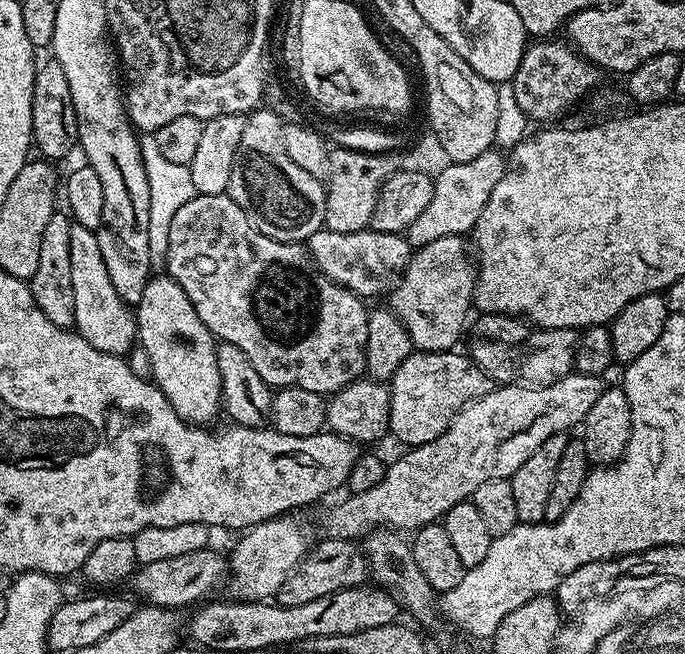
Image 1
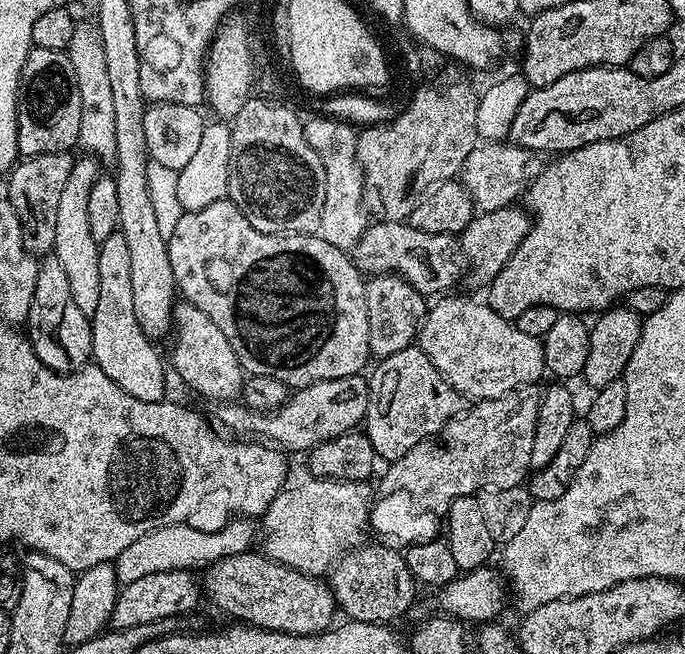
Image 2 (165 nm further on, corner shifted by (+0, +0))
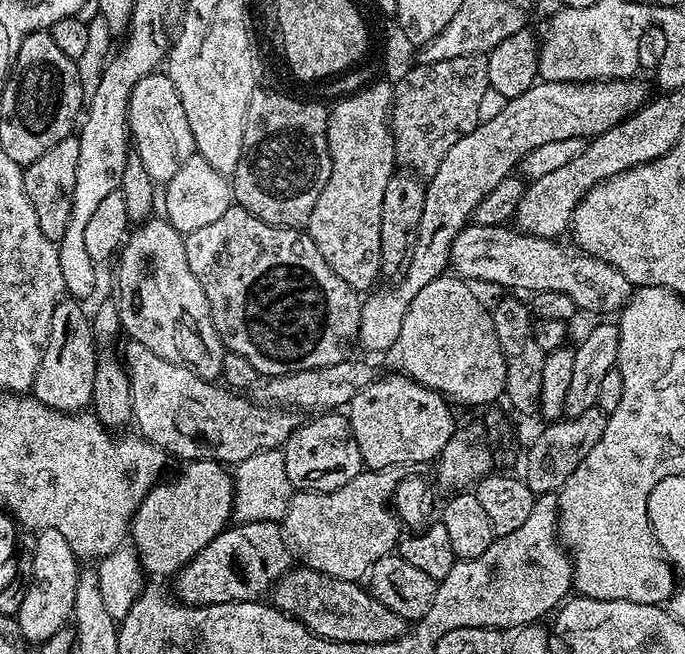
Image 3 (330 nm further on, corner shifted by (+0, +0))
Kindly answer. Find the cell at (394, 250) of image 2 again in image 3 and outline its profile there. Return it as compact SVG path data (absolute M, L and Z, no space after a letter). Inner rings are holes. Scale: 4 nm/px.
M475 222L463 228L457 234L451 246L451 258L449 260L451 269L461 279L470 282L488 282L514 290L530 290L529 293L554 292L566 294L574 302L574 306L581 313L589 312L592 318L612 318L621 312L632 299L634 285L628 281L626 274L622 274L614 266L602 262L593 256L585 256L579 250L571 247L562 248L559 241L538 238L534 235L526 235L519 229L500 225L482 226Z

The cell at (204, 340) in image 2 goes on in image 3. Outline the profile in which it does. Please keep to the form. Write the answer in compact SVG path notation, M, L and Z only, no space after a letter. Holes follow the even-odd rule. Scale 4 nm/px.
M149 218L129 231L118 253L118 259L115 261L115 264L117 264L116 297L114 297L114 303L120 315L120 327L125 333L128 331L129 334L132 335L129 337L131 337L135 343L146 346L146 350L154 350L154 354L158 354L158 358L166 358L166 362L174 362L178 366L182 366L186 370L198 374L198 378L202 378L203 380L219 381L221 379L220 371L222 370L222 362L224 361L226 349L224 343L220 341L219 334L216 333L216 327L212 321L212 315L210 314L210 302L206 302L206 290L202 290L202 282L198 282L198 278L194 278L194 273L190 270L190 264L186 262L184 236L177 232L175 226L168 223L167 219L156 219L157 218Z

